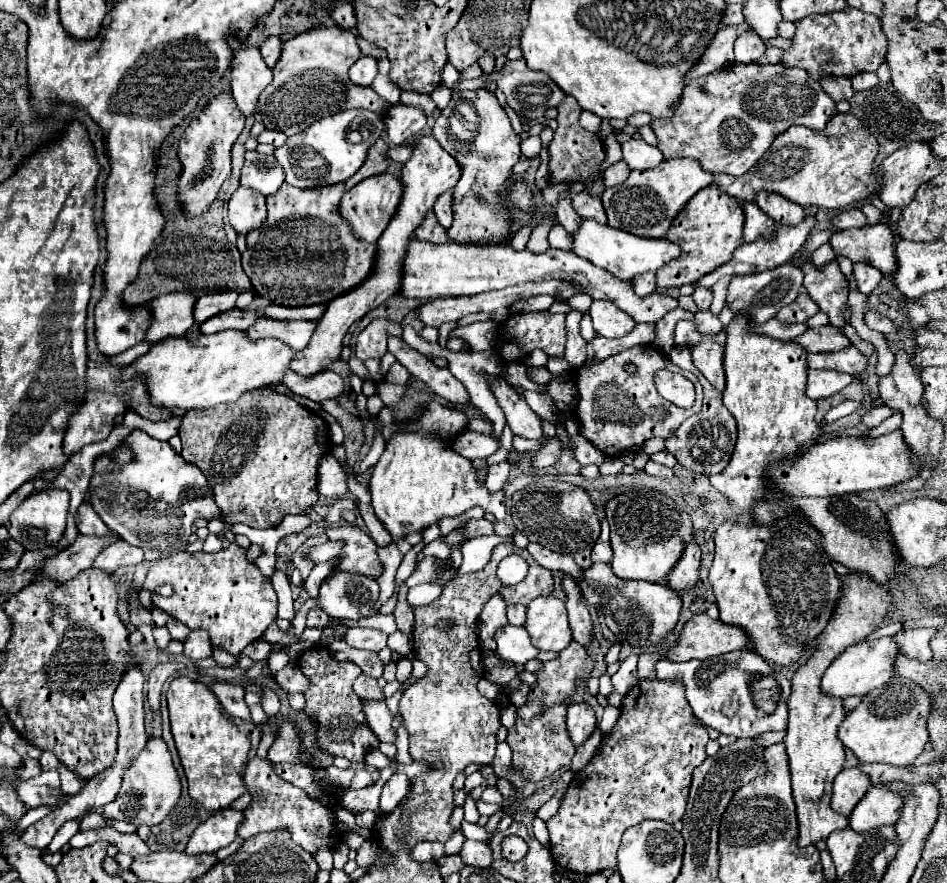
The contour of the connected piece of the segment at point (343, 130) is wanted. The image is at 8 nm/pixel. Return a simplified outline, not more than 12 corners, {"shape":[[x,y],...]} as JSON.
{"shape":[[338,111],[274,151],[286,183],[348,181],[384,121]]}

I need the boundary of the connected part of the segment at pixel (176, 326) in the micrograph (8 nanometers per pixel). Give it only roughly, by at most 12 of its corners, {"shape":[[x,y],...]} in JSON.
{"shape":[[192,291],[150,301],[146,341],[182,337],[194,325]]}

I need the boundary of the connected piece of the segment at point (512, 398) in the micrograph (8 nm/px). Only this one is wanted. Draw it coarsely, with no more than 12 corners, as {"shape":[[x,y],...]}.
{"shape":[[504,381],[492,385],[514,435],[542,439],[542,419]]}

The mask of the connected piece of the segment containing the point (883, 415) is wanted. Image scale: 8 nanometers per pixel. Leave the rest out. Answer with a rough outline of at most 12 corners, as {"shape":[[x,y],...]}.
{"shape":[[886,405],[870,409],[862,423],[868,427],[880,425],[890,415],[898,413]]}

